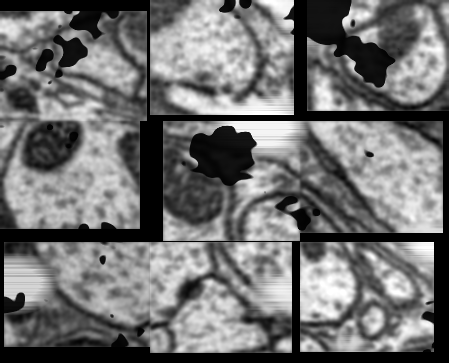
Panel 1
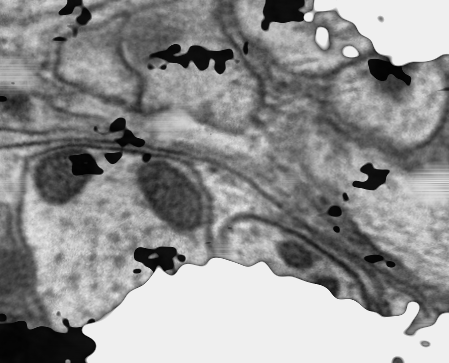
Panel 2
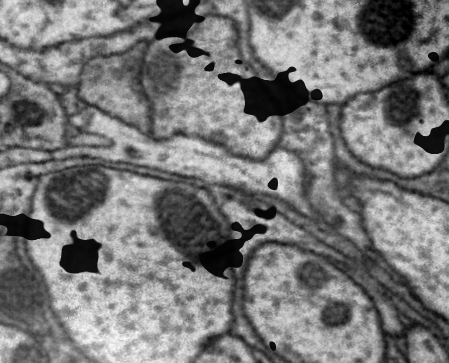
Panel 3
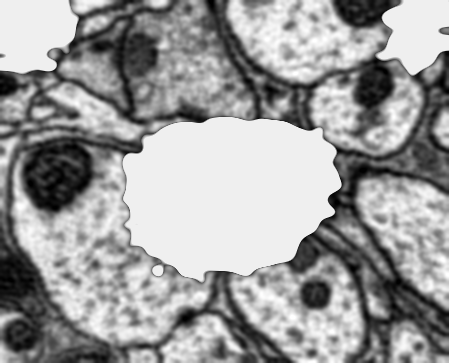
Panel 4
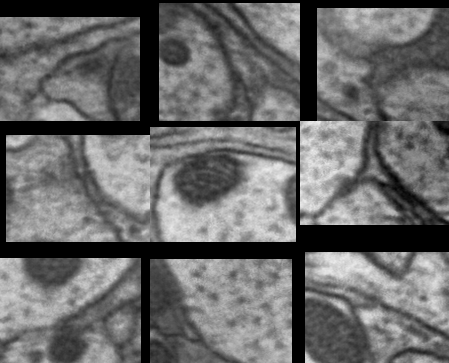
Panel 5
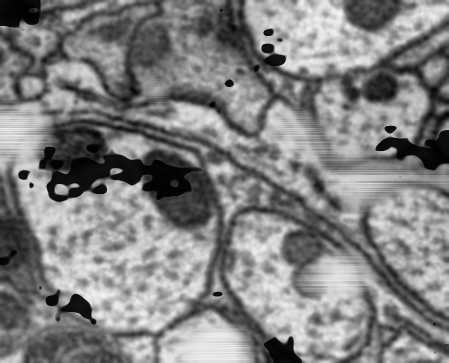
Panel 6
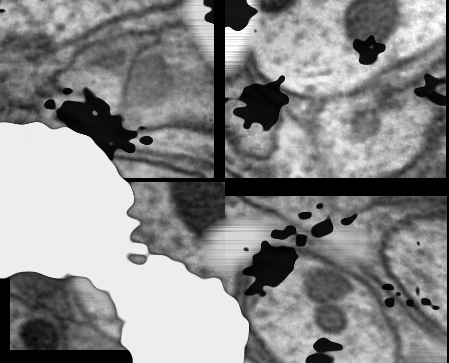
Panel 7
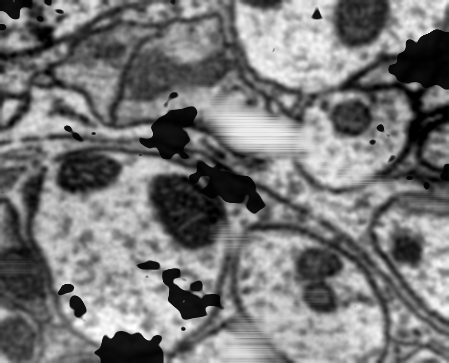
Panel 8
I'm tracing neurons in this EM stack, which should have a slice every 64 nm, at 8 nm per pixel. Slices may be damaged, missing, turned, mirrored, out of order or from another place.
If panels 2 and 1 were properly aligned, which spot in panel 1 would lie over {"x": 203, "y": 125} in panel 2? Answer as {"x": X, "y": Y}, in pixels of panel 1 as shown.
{"x": 202, "y": 101}

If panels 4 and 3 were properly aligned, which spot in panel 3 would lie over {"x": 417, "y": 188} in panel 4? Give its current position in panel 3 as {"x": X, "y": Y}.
{"x": 436, "y": 213}

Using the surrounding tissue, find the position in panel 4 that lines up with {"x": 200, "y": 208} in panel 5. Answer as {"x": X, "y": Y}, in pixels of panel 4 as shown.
{"x": 57, "y": 213}

